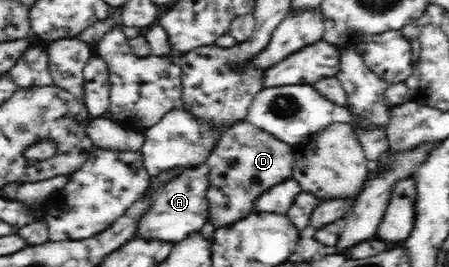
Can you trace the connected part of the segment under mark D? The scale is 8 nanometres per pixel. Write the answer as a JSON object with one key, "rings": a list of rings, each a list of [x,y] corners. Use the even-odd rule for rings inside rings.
{"rings":[[[240,122],[225,130],[207,161],[211,170],[210,189],[206,194],[209,200],[208,222],[217,229],[248,217],[260,193],[290,179],[294,158],[291,145],[251,123]]]}

